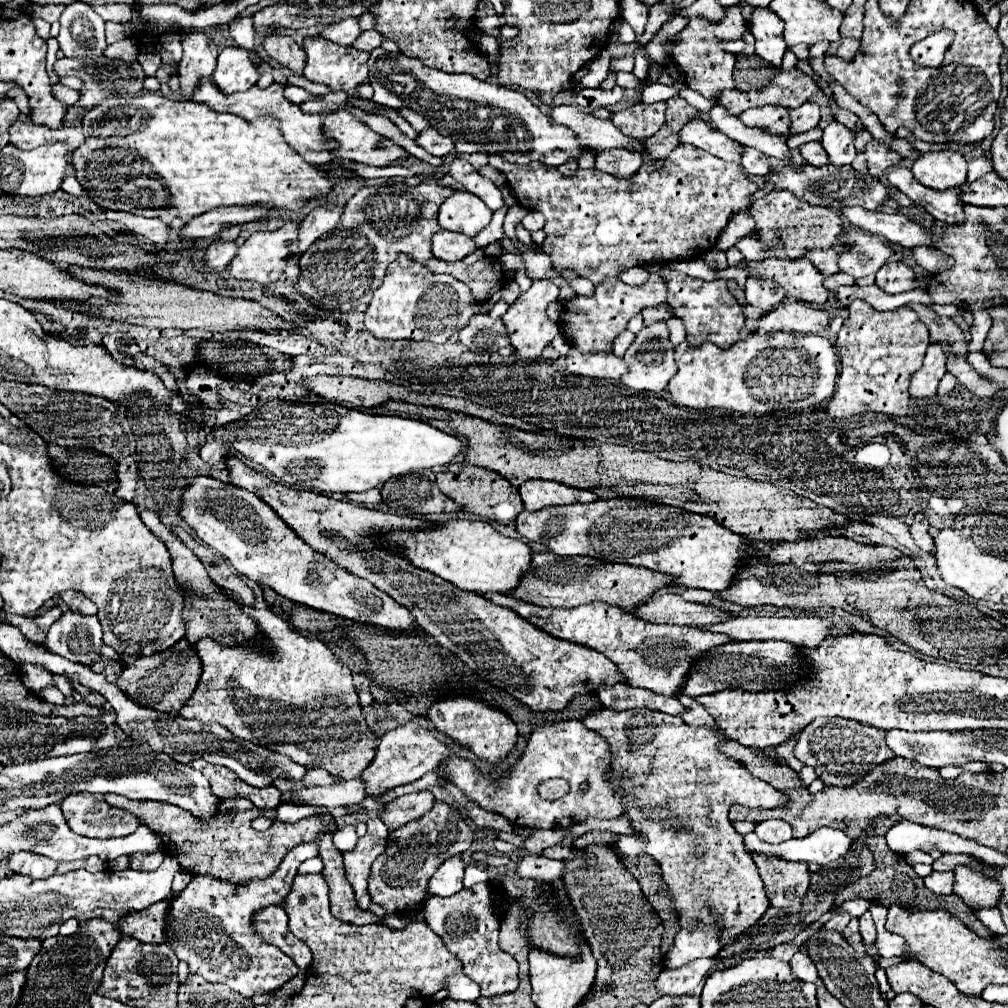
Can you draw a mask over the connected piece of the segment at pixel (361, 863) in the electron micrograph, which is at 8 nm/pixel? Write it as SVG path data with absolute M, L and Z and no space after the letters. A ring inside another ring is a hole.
M380 818L368 820L368 832L362 836L352 852L344 854L344 868L346 876L356 892L356 902L362 910L370 910L384 918L384 908L374 904L368 894L368 876L370 876L370 864L384 852L388 842L388 828Z

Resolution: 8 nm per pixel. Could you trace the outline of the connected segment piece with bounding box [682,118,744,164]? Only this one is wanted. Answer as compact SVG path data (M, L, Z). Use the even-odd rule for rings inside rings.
M700 118L690 120L690 124L686 124L686 128L682 128L682 142L692 144L720 160L728 160L728 162L736 162L736 164L740 164L740 158L744 154L744 148L740 142L730 140L722 132L710 130Z

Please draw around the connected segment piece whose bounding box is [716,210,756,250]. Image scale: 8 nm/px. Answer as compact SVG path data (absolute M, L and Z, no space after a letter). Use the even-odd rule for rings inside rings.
M738 210L732 218L730 218L730 222L728 222L728 226L722 230L722 234L718 236L718 240L716 240L716 250L728 250L728 248L732 248L734 244L738 244L744 236L748 236L748 234L752 234L754 232L754 218L750 216L750 212L748 210Z

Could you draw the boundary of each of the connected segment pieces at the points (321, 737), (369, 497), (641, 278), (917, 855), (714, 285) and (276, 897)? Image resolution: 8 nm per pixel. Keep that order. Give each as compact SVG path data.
M256 608L246 610L258 620L262 632L270 638L272 652L264 654L258 648L250 646L222 648L214 640L200 640L196 644L196 652L202 660L202 678L192 698L180 710L180 716L200 722L218 722L234 736L290 756L290 760L306 768L324 768L332 776L340 776L342 780L358 778L366 764L370 764L370 760L374 758L378 740L372 732L370 740L366 740L368 724L362 716L358 692L352 684L352 672L328 650L326 644L300 636L288 626L288 622L284 622L276 614Z
M368 490L368 492L362 492L362 494L348 494L348 500L352 502L358 502L358 504L366 504L366 506L372 506L372 504L378 504L380 502L380 492L378 490Z
M634 267L626 270L619 279L629 285L640 285L650 276L650 272L643 267Z
M914 850L914 852L908 852L908 854L906 854L906 862L908 862L910 866L914 866L914 864L917 863L932 865L934 858L932 858L930 854L922 852L922 850Z
M664 266L662 276L670 280L670 292L668 292L668 306L674 310L674 316L684 322L686 328L686 340L688 344L702 344L710 340L718 348L730 348L740 340L740 330L742 330L745 317L740 305L730 294L727 288L727 281L724 279L712 280L712 282L702 282L702 280L686 280L684 274Z
M302 842L284 856L266 880L250 880L246 884L234 884L208 874L192 876L192 882L172 900L166 930L168 944L178 952L180 960L188 962L192 974L200 974L208 982L228 984L244 998L280 988L298 974L298 966L280 948L264 942L254 932L252 918L262 908L283 906L298 866L314 856L318 856L318 844Z

